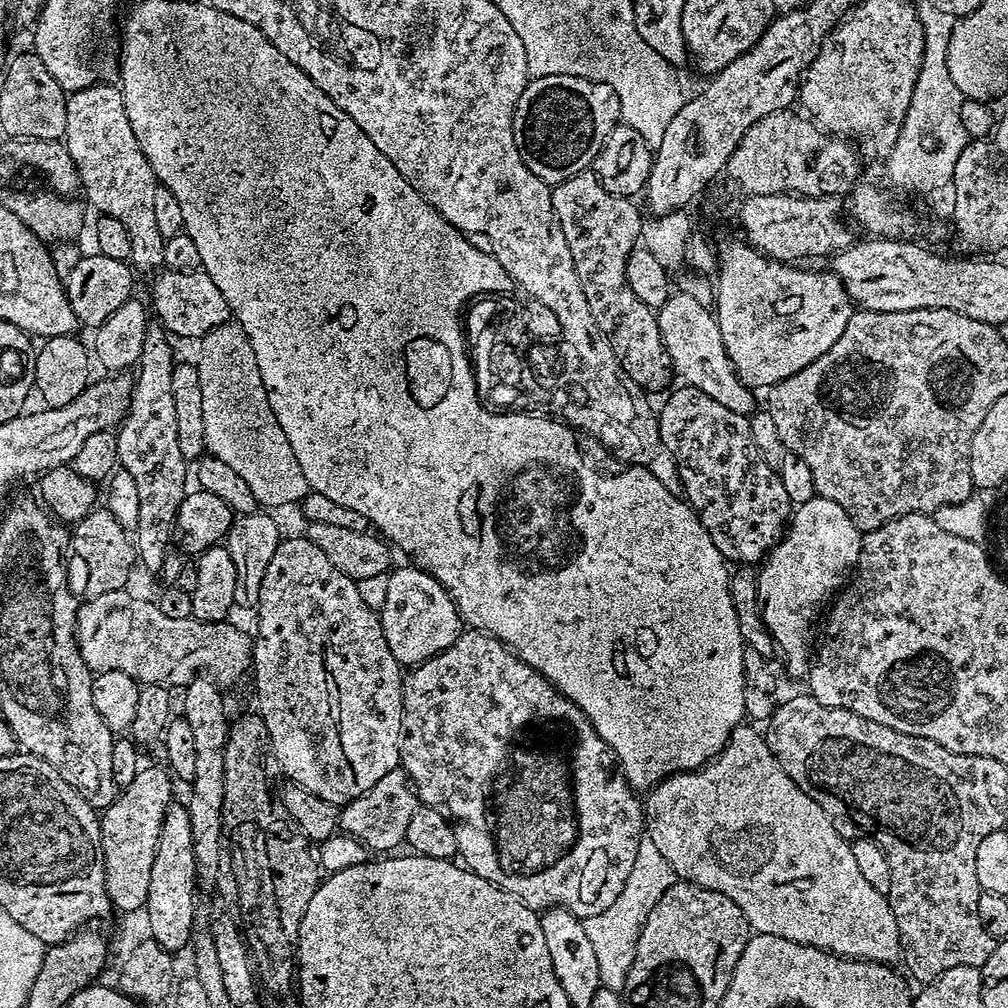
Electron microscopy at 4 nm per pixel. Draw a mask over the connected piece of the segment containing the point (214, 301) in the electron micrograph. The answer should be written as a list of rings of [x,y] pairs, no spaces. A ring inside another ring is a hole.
[[[164,270],[153,280],[156,281],[152,284],[150,302],[155,319],[173,337],[181,336],[184,340],[196,342],[232,320],[232,311],[228,309],[226,298],[222,298],[222,290],[218,290],[218,286],[214,286],[214,282],[210,282],[210,278],[202,270]]]

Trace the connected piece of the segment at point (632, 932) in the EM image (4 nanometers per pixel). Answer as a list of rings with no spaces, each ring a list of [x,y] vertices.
[[[643,835],[638,842],[638,854],[634,858],[634,870],[630,870],[630,878],[626,878],[626,886],[622,886],[622,894],[614,898],[613,904],[606,906],[602,914],[583,917],[586,935],[590,937],[590,943],[594,946],[594,954],[598,957],[598,974],[600,975],[600,986],[609,988],[618,993],[623,993],[624,983],[630,974],[630,966],[634,966],[634,954],[638,950],[638,938],[642,934],[642,926],[646,926],[646,918],[650,918],[650,910],[658,906],[658,898],[670,890],[670,886],[677,883],[678,878],[666,862],[666,857],[654,846],[654,842],[647,835]]]

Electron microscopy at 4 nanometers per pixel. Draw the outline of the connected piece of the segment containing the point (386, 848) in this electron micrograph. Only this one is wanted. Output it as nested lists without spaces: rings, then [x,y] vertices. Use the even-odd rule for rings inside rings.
[[[398,766],[383,776],[373,788],[339,809],[340,828],[354,839],[367,845],[373,853],[388,854],[405,843],[406,826],[414,818],[418,807],[416,789],[412,787],[407,772]]]

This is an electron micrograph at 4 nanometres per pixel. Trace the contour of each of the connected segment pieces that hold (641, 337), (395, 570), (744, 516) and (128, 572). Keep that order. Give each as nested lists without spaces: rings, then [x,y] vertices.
[[[589,170],[579,172],[552,188],[552,205],[554,214],[562,226],[562,234],[566,234],[566,246],[570,246],[570,258],[574,258],[574,270],[578,274],[578,282],[582,282],[582,291],[586,293],[586,302],[590,302],[590,314],[594,314],[594,322],[598,322],[598,330],[606,334],[610,346],[614,346],[614,354],[618,354],[618,362],[638,382],[638,386],[655,394],[659,388],[667,389],[674,380],[672,359],[662,340],[660,327],[656,321],[656,312],[634,294],[626,276],[626,262],[638,247],[642,236],[642,219],[633,201],[627,196],[610,194],[603,186],[596,173]]]
[[[415,566],[393,567],[388,577],[390,587],[378,615],[386,646],[390,646],[396,661],[401,666],[415,666],[449,648],[461,634],[462,621],[448,591],[429,572]]]
[[[673,387],[667,393],[668,401],[659,405],[658,415],[662,442],[675,458],[680,481],[684,483],[683,499],[695,510],[725,560],[737,560],[735,563],[740,566],[759,565],[783,540],[794,511],[792,499],[786,494],[786,486],[782,486],[779,471],[766,463],[758,446],[754,446],[752,421],[748,416],[726,410],[722,402],[714,402],[714,398],[710,398],[710,394],[702,394],[702,390],[679,387]]]
[[[100,506],[75,521],[70,532],[70,548],[76,551],[78,559],[84,563],[88,571],[88,593],[89,597],[98,594],[110,594],[127,589],[128,579],[132,576],[132,567],[137,567],[138,557],[136,546],[129,529],[121,526],[114,518],[114,514],[107,507]]]

